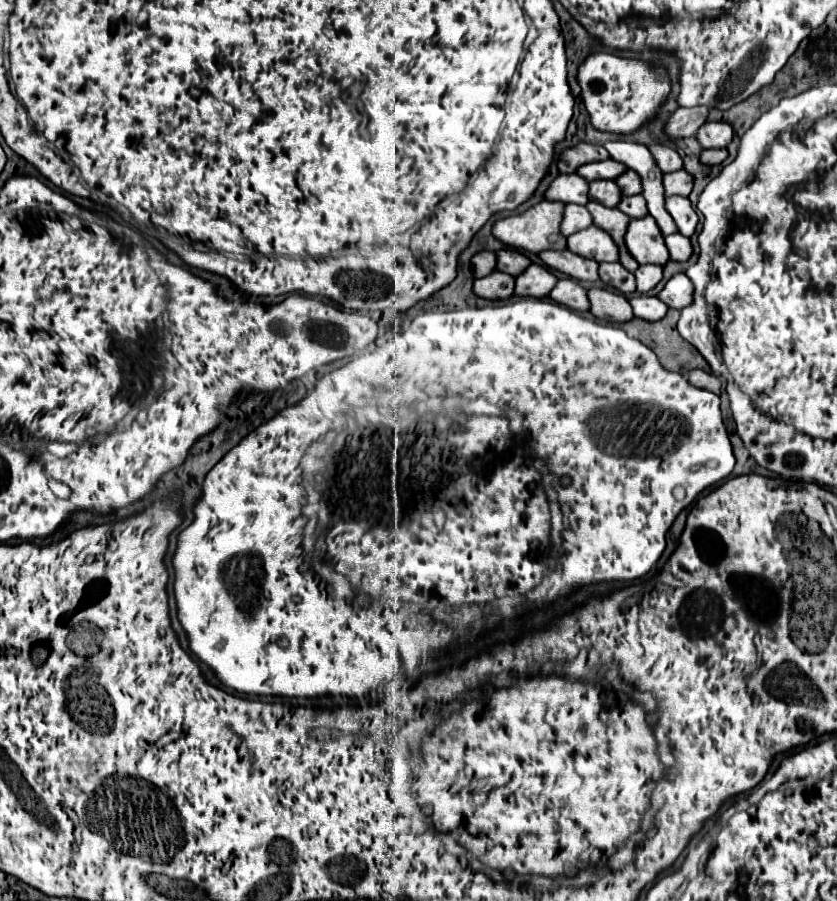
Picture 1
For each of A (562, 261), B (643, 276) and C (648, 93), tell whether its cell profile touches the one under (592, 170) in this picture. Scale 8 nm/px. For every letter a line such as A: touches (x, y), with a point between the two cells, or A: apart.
A: apart
B: apart
C: apart

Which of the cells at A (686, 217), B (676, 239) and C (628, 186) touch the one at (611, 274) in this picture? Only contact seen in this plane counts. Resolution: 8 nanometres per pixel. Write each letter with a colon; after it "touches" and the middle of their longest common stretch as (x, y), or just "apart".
A: apart
B: apart
C: apart

